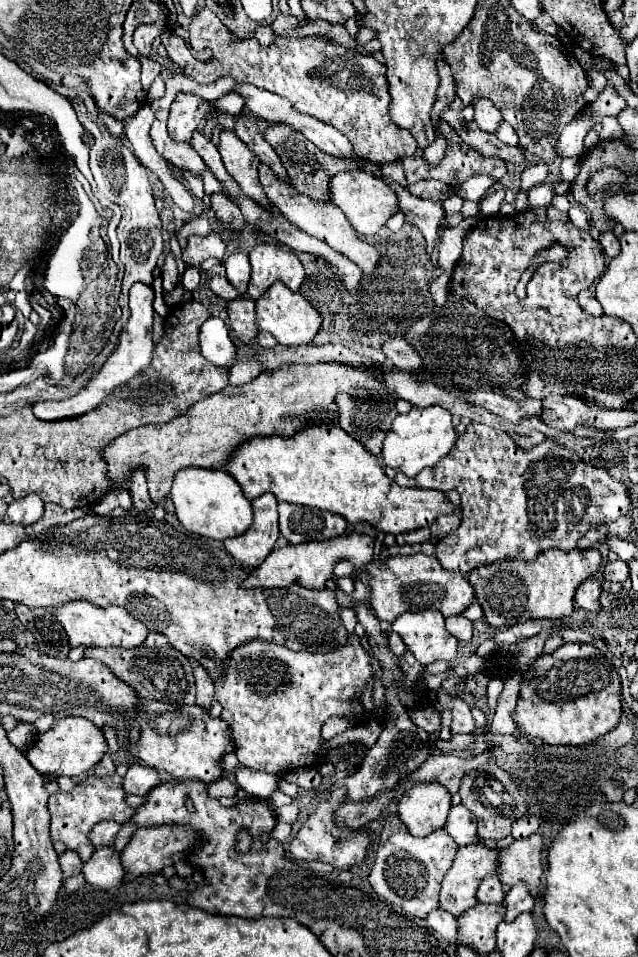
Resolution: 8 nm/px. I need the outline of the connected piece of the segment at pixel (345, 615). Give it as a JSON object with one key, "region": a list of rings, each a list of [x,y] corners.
{"region":[[[339,606],[340,618],[342,618],[342,624],[348,632],[353,632],[355,626],[358,624],[358,620],[354,611],[348,608]]]}

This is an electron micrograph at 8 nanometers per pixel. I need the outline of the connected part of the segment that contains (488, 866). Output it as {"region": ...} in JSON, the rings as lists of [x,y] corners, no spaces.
{"region":[[[482,842],[458,848],[452,868],[444,874],[440,890],[440,906],[454,916],[460,916],[470,906],[476,906],[474,892],[486,874],[494,874],[496,850],[486,848]]]}

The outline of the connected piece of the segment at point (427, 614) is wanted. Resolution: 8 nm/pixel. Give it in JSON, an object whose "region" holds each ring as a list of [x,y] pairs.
{"region":[[[424,610],[402,614],[392,624],[392,632],[396,632],[404,640],[406,648],[422,666],[436,660],[456,658],[458,642],[444,628],[442,612]]]}

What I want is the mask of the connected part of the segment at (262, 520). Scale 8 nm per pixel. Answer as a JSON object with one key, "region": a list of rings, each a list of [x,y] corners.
{"region":[[[262,494],[252,502],[252,526],[244,534],[224,540],[226,552],[244,568],[258,568],[264,562],[264,558],[272,552],[274,542],[280,536],[276,506],[278,500],[274,494]]]}

